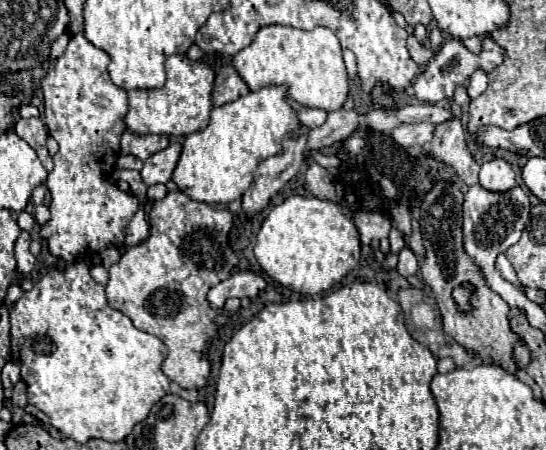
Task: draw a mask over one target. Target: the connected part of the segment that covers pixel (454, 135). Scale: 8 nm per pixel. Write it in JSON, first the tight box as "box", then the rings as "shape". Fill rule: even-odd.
{"box":[429,119,479,185],"shape":[[[459,119],[445,121],[435,129],[435,137],[429,145],[431,153],[451,167],[459,181],[465,185],[477,185],[479,179],[479,163],[473,159],[467,143],[465,143],[465,129]]]}

